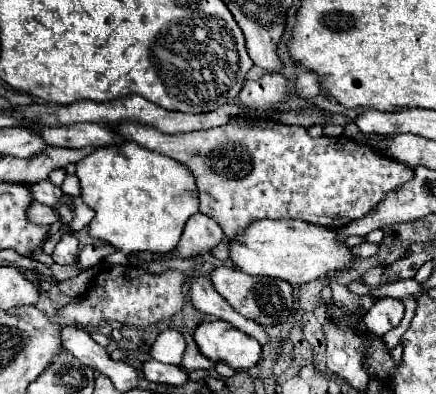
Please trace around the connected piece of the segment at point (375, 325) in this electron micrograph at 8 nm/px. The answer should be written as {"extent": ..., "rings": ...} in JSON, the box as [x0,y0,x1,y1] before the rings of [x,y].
{"extent":[363,297,405,337],"rings":[[[383,297],[367,311],[367,315],[363,317],[363,323],[367,331],[375,333],[377,337],[383,337],[387,331],[391,331],[401,323],[403,313],[405,313],[405,305],[399,299]]]}

